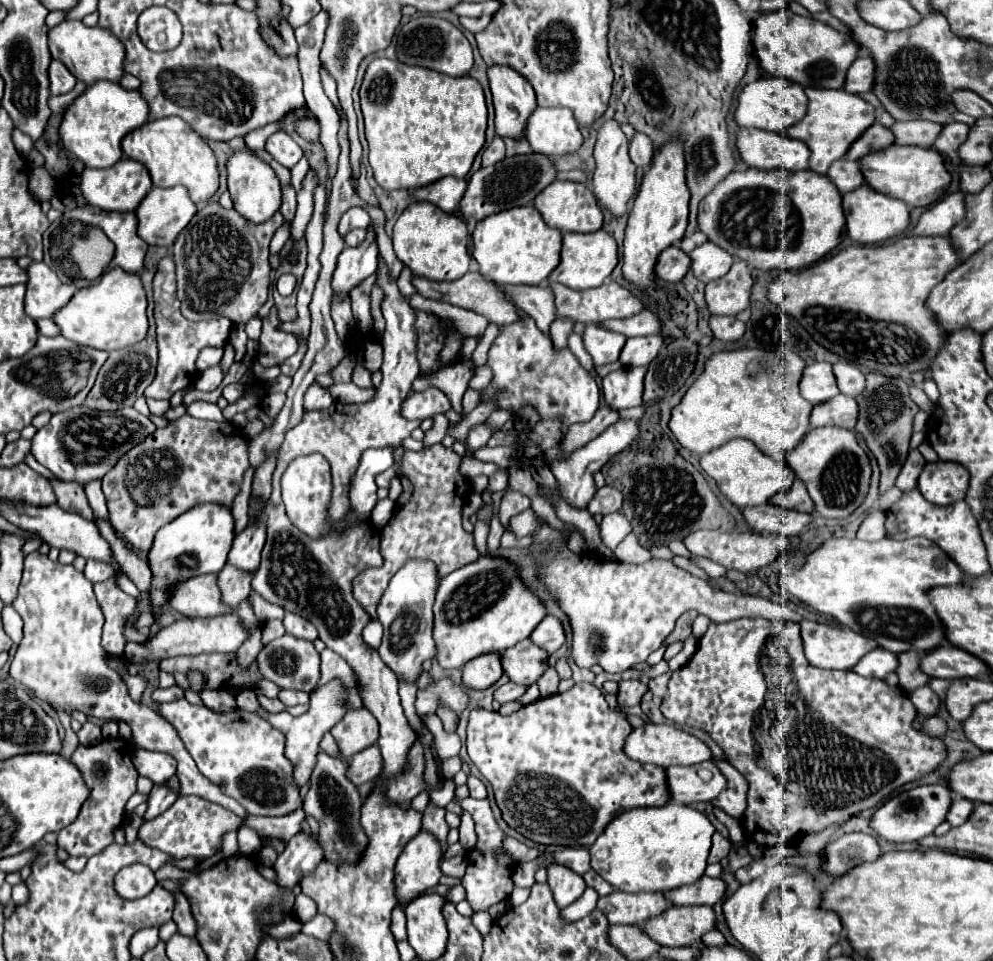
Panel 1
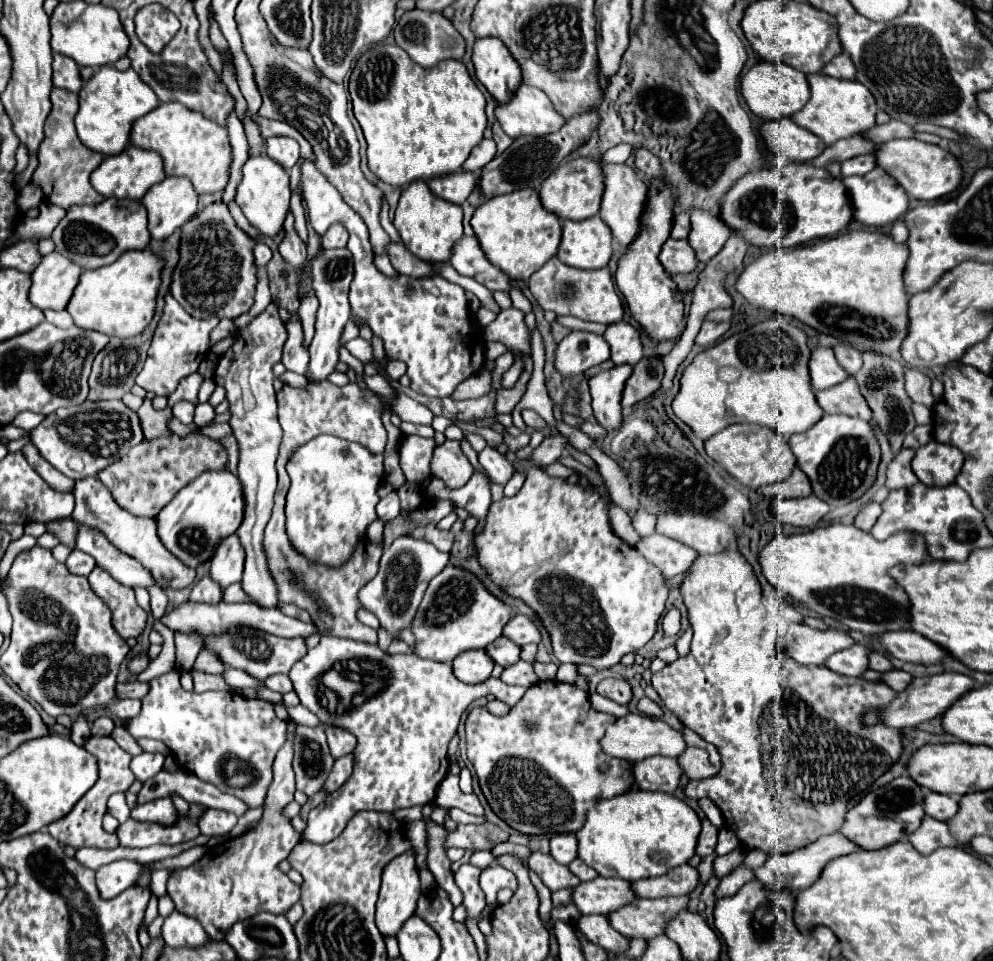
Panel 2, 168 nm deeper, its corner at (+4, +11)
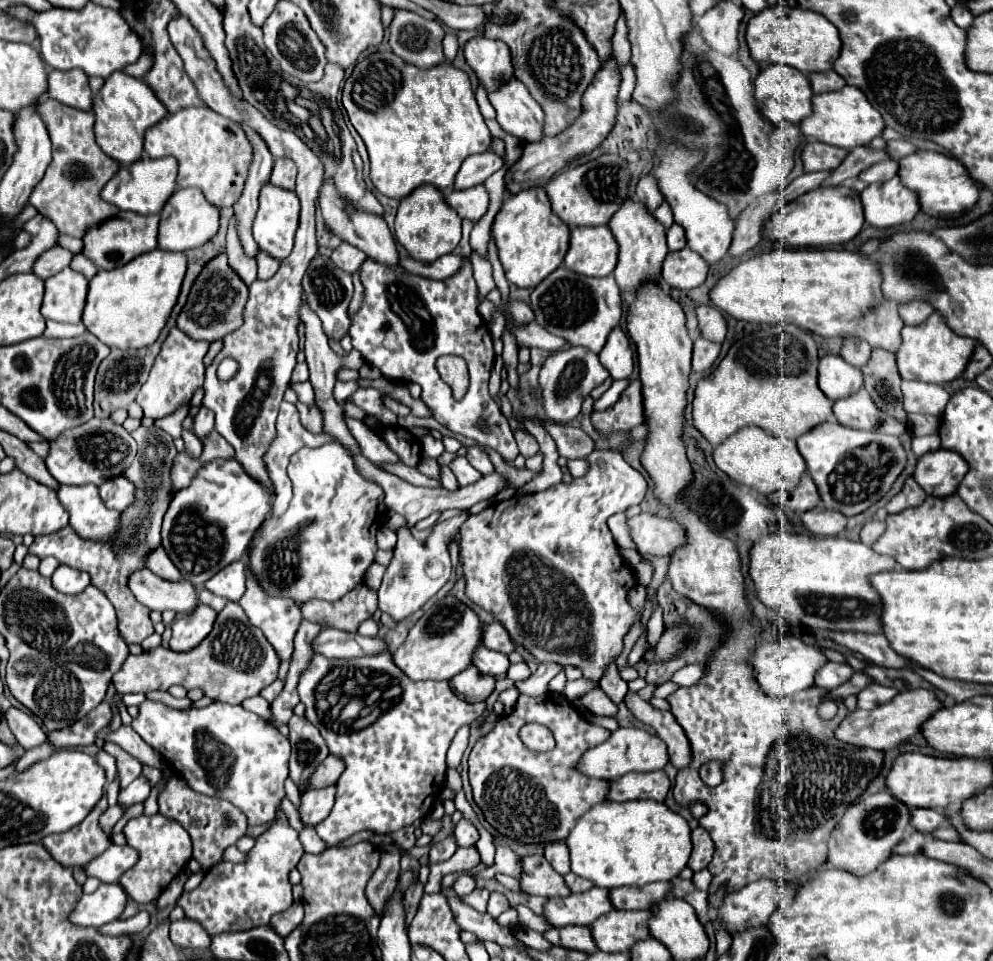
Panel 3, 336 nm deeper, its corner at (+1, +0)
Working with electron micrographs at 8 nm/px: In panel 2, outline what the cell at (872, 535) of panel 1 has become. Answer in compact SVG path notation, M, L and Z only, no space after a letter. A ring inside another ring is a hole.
M869 502L869 504L865 504L863 510L855 516L855 526L857 526L859 530L863 530L863 532L869 532L869 530L873 528L873 524L877 522L879 514L881 514L881 506L879 506L877 502Z

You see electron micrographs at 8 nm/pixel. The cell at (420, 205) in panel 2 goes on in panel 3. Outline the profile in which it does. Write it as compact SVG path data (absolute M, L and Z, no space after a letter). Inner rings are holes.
M420 185L400 201L394 221L394 233L400 245L408 249L410 257L414 257L416 261L430 263L440 255L452 253L456 249L462 235L460 223L460 217L456 215L456 211L452 211L452 207L448 207L440 189L436 189L434 185Z

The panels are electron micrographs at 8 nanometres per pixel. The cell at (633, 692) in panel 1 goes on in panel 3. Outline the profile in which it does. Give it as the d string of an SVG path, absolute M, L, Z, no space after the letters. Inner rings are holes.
M594 689L590 693L586 693L582 699L580 699L580 705L586 707L590 713L594 715L604 715L604 717L614 717L618 707L610 701L610 697L602 691L602 689Z

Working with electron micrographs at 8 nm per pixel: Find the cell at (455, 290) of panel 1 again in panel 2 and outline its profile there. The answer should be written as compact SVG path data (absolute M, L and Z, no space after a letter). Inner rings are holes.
M391 242L387 252L389 252L389 260L391 260L393 268L399 274L403 274L403 276L409 276L409 278L427 278L427 276L435 276L437 274L431 262L419 260L403 244Z

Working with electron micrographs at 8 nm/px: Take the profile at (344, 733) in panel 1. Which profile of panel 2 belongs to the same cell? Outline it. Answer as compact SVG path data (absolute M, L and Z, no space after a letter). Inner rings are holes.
M325 726L325 734L327 734L329 748L333 752L333 758L339 758L339 756L345 756L345 754L353 752L355 746L357 746L357 738L351 732L347 732L345 728Z

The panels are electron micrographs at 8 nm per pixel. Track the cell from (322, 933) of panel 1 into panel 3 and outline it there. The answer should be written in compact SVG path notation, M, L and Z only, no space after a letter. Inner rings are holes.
M292 903L292 907L284 913L278 913L270 919L270 927L280 935L280 937L288 937L304 919L304 909L302 909L302 903Z

